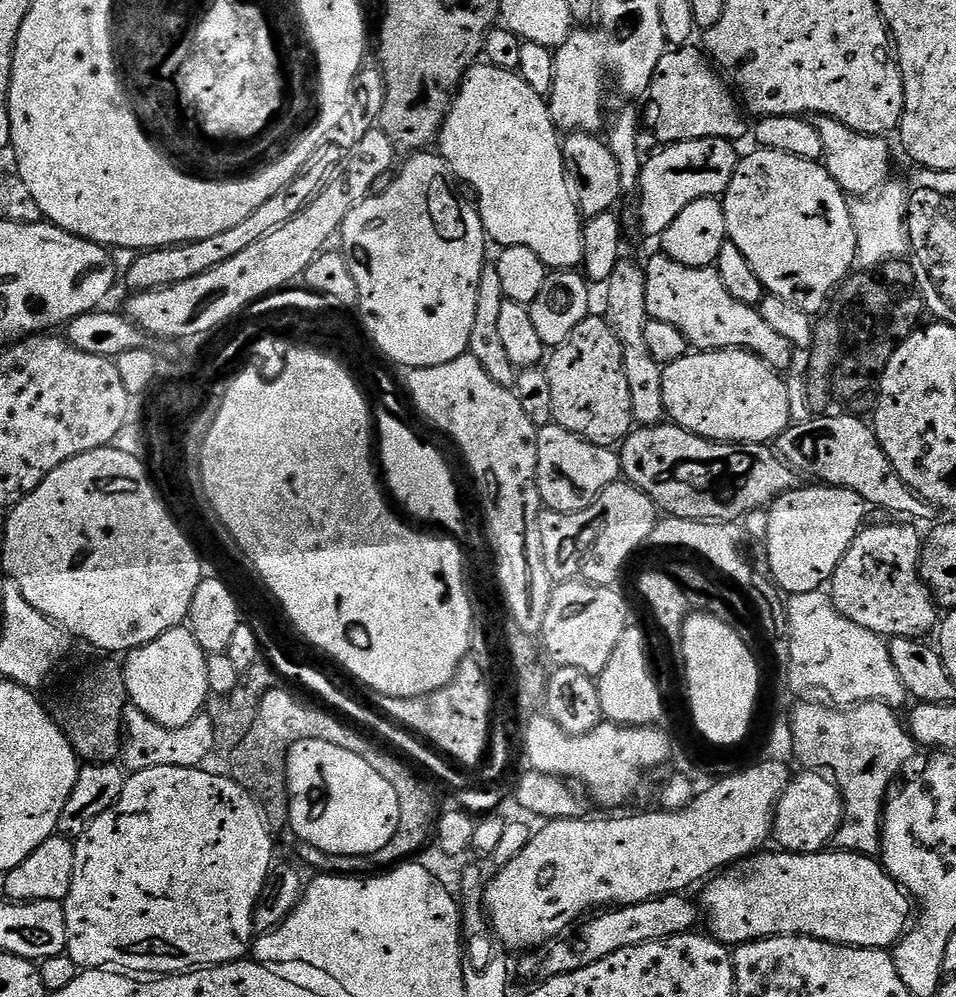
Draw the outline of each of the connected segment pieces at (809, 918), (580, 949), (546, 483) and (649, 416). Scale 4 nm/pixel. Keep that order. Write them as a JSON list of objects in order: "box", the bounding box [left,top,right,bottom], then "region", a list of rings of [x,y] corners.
[{"box":[698,850,913,950],"region":[[[825,850],[814,854],[768,851],[753,854],[739,861],[738,866],[723,869],[703,885],[704,893],[698,904],[703,919],[704,916],[708,919],[707,931],[712,939],[719,940],[725,946],[735,946],[771,936],[813,936],[816,940],[849,944],[852,948],[888,950],[908,931],[913,919],[913,901],[893,876],[884,871],[879,859],[843,850]]]},{"box":[542,894,698,977],"region":[[[669,894],[658,900],[647,900],[637,904],[625,904],[605,911],[597,920],[589,919],[580,936],[573,940],[560,938],[547,949],[548,953],[542,960],[542,972],[545,977],[561,976],[573,972],[586,964],[593,964],[618,950],[626,950],[630,946],[651,944],[654,940],[669,940],[672,936],[682,936],[693,931],[698,920],[698,908],[695,903],[687,900],[684,894]]]},{"box":[536,422,621,514],"region":[[[555,422],[543,425],[537,431],[538,470],[536,485],[540,491],[540,503],[547,511],[574,514],[586,510],[606,490],[606,486],[621,479],[620,453],[612,448],[600,448],[575,436],[570,430]]]},{"box":[606,258,665,426],"region":[[[621,258],[618,266],[614,266],[614,274],[610,274],[606,285],[608,291],[608,312],[606,319],[614,330],[618,342],[622,346],[622,358],[626,370],[626,380],[630,382],[630,406],[632,418],[637,425],[651,426],[665,419],[664,398],[662,394],[663,367],[650,354],[650,346],[646,346],[646,326],[650,319],[646,310],[646,274],[641,265],[636,265],[628,258]]]}]

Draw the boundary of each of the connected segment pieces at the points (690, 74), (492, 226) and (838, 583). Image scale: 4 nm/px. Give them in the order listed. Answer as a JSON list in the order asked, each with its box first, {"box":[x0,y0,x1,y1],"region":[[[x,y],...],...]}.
[{"box":[650,46,750,146],"region":[[[676,46],[665,51],[654,70],[650,97],[656,103],[656,136],[661,140],[659,143],[667,146],[702,138],[740,142],[747,132],[749,135],[750,124],[744,121],[745,113],[737,97],[736,100],[732,97],[733,89],[714,67],[713,61],[699,47],[692,47]]]},{"box":[438,62,584,270],"region":[[[487,62],[473,64],[461,80],[452,109],[440,128],[438,152],[448,163],[451,175],[465,180],[476,191],[474,200],[491,243],[493,240],[500,248],[526,246],[549,270],[576,270],[584,264],[584,220],[564,169],[561,133],[550,118],[547,99],[534,94],[519,71],[502,70]]]},{"box":[830,522,938,640],"region":[[[896,522],[900,524],[876,524],[871,528],[871,526],[865,527],[856,537],[854,542],[850,546],[850,550],[846,550],[846,554],[842,558],[842,562],[838,566],[838,570],[832,575],[830,581],[830,595],[834,606],[839,610],[839,612],[846,618],[850,618],[850,622],[858,622],[858,626],[866,626],[866,630],[874,630],[874,634],[885,638],[891,638],[893,636],[905,636],[911,640],[920,640],[928,631],[935,629],[938,624],[938,616],[936,620],[936,611],[938,611],[938,605],[932,598],[931,592],[924,584],[923,580],[920,578],[920,553],[922,551],[922,536],[919,536],[914,529],[911,528],[911,523],[908,522]]]}]

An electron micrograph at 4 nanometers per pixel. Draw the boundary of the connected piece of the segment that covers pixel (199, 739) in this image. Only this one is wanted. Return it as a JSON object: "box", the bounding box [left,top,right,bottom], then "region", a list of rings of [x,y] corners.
{"box":[120,706,214,773],"region":[[[131,706],[124,709],[124,742],[120,750],[120,760],[125,773],[150,770],[154,766],[199,768],[208,755],[213,755],[214,746],[214,726],[206,714],[196,716],[181,728],[167,728],[146,718],[142,710]]]}

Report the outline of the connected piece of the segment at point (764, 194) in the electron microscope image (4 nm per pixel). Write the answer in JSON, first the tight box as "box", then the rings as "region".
{"box":[722,148,858,317],"region":[[[760,148],[755,151],[750,153],[745,160],[743,157],[737,163],[734,170],[734,178],[730,178],[730,186],[722,197],[724,213],[726,214],[728,240],[734,246],[738,246],[738,250],[742,250],[742,255],[745,256],[746,262],[750,262],[750,267],[753,268],[754,274],[758,274],[758,278],[762,282],[767,295],[782,298],[782,302],[790,302],[790,306],[798,306],[798,310],[802,310],[808,316],[815,317],[827,309],[834,293],[848,279],[850,273],[858,264],[854,222],[851,221],[849,197],[838,186],[838,182],[834,182],[834,178],[830,178],[828,169],[824,167],[823,163],[807,160],[806,158],[798,158],[797,156],[791,156],[785,152],[770,150],[769,148]]]}

